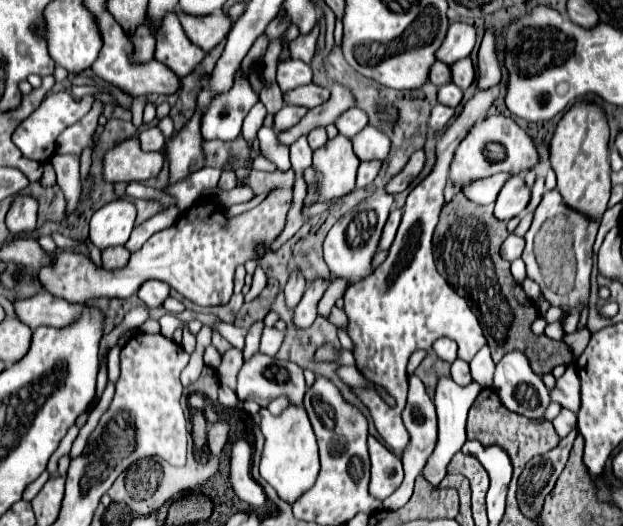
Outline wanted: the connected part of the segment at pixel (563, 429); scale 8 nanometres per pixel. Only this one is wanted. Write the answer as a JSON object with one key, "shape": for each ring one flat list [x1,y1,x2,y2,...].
{"shape":[[562,409,562,411,560,411,560,415,558,415,552,423,554,423,556,433,558,433,560,437,566,437,572,429,576,429,576,427,578,427,578,419,576,419,576,415,574,415,574,413,570,413,568,409]]}

